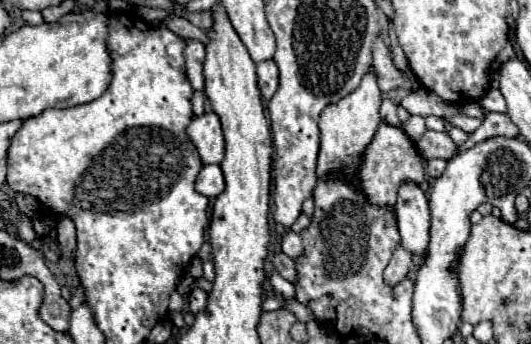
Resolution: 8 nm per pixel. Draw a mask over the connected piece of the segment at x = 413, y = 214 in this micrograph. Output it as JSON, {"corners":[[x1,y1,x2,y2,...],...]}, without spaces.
{"corners":[[404,184,398,192,396,202,398,232,402,236,402,246,418,256,428,256,430,242,430,208,424,192,416,184]]}

